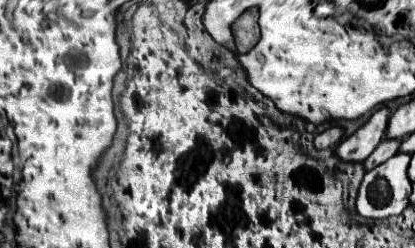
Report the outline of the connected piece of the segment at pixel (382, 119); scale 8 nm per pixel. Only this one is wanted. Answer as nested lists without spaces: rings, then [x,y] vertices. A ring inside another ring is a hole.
[[[384,107],[384,109],[378,109],[354,135],[342,139],[336,145],[334,155],[344,163],[364,161],[384,139],[386,127],[388,127],[388,109]]]

